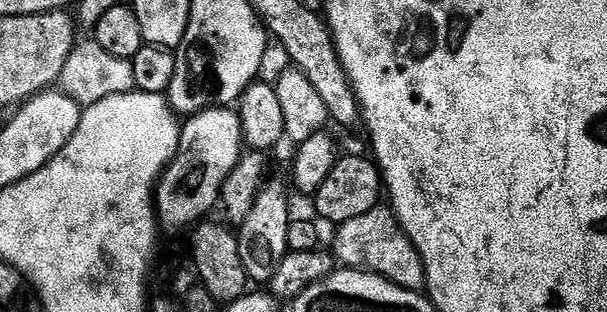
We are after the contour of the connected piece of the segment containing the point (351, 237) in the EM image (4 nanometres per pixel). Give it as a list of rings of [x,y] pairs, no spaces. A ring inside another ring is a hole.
[[[379,204],[372,211],[364,213],[363,216],[358,216],[354,220],[341,223],[337,230],[339,230],[339,232],[336,236],[336,250],[334,249],[334,252],[337,259],[340,262],[341,260],[343,261],[341,263],[345,267],[365,270],[367,273],[379,274],[383,278],[389,279],[390,282],[405,287],[407,287],[412,280],[412,277],[407,273],[408,270],[410,270],[414,276],[420,276],[425,273],[422,255],[419,254],[409,235],[406,234],[404,228],[402,228],[397,215],[391,207]]]

